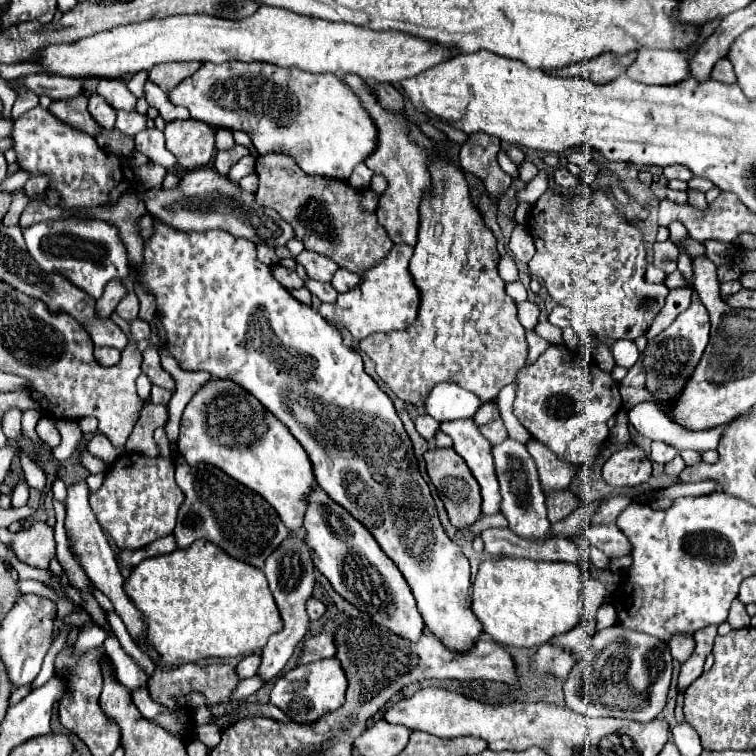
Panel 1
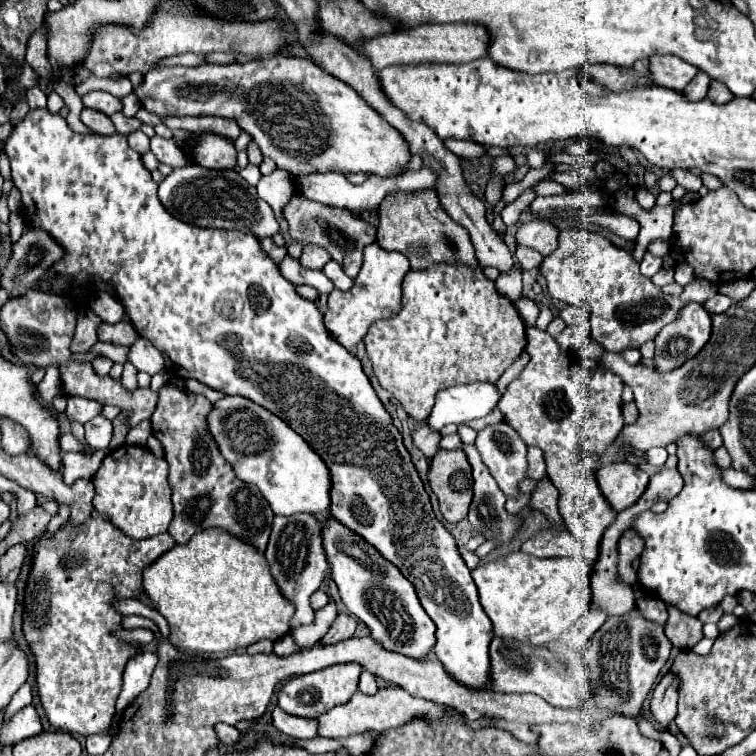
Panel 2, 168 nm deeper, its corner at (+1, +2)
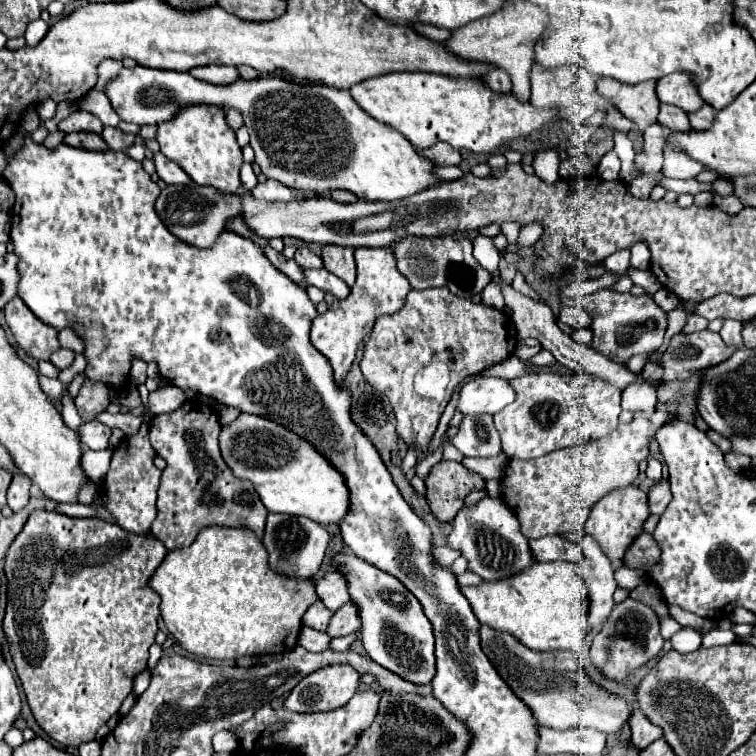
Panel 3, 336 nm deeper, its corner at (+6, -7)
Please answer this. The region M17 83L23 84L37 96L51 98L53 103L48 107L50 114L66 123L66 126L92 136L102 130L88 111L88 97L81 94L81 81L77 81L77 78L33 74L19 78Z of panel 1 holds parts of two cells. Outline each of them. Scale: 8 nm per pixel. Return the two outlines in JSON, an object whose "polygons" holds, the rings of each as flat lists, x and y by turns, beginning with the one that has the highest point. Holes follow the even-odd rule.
{"polygons":[[[33,74,19,78,17,83,23,84,37,96,45,95,53,101,70,99,81,94,81,81,77,81,77,78]],[[85,94,53,101,48,108,54,118,59,118,66,126,74,127,74,130,85,131,92,136,96,136,102,130,88,111,88,97]]]}

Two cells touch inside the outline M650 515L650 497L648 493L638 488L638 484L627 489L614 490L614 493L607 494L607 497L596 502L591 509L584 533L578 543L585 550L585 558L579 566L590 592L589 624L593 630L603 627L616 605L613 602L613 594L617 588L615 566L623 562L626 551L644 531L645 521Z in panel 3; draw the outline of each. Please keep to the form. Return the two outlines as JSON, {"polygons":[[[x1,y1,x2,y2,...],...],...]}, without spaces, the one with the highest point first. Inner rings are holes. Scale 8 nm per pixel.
{"polygons":[[[638,484,627,489,617,489,614,493,596,502,584,527,584,533,596,540,596,545,603,551,604,557,614,564,621,564,626,551,634,545,634,541,644,531,644,524,650,518,650,497,648,493,640,490]],[[582,533,582,538,578,543,585,550,585,558,579,566,581,566,584,582,589,588,589,624,595,630,603,627,609,613,616,605,613,602,613,594,617,588,614,577,616,564,604,557,603,551,596,545,596,540,588,537,587,533]]]}

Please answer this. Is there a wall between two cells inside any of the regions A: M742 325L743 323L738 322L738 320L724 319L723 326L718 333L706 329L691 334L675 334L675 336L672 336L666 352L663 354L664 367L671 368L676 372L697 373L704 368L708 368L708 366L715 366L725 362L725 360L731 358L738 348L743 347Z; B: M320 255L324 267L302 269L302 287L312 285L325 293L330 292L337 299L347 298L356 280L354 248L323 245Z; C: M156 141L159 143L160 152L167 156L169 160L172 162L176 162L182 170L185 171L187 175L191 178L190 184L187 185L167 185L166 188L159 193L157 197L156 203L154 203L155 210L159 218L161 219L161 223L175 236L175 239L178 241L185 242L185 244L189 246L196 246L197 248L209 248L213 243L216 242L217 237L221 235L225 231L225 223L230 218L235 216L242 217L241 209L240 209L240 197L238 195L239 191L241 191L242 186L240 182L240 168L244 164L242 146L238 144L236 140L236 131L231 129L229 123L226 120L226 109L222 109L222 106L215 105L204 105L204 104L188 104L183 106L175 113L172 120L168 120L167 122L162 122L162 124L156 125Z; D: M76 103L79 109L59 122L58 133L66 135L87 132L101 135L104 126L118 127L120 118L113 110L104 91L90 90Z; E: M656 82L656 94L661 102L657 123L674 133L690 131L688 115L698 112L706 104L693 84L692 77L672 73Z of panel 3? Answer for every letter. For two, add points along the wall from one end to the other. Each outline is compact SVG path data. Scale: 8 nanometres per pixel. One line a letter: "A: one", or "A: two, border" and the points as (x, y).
A: two, border (719, 333), (720, 337), (728, 345), (733, 345), (737, 349)
B: two, border (323, 267), (326, 267), (350, 286)
C: two, border (192, 181), (199, 185), (214, 187), (227, 194), (237, 194)
D: two, border (78, 109), (93, 113), (104, 125)
E: two, border (661, 104), (676, 105), (688, 114)

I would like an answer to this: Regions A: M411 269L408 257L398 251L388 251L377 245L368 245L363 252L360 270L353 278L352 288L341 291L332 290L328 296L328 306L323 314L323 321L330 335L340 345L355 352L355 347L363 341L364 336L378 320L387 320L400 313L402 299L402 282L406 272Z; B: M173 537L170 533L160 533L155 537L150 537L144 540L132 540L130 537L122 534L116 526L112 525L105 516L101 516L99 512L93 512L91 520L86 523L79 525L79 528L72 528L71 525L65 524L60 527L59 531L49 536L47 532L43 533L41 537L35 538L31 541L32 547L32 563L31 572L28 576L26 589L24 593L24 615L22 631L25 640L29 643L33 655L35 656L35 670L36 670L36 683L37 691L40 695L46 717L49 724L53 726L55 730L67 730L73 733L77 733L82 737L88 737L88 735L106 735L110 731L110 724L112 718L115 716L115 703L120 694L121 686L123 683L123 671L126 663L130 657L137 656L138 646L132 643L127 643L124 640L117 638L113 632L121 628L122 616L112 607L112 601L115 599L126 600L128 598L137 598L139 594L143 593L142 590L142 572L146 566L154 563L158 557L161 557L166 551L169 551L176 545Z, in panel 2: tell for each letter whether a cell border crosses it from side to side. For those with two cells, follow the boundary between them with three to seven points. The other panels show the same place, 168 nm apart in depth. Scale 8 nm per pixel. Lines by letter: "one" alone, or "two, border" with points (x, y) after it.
A: one
B: one

